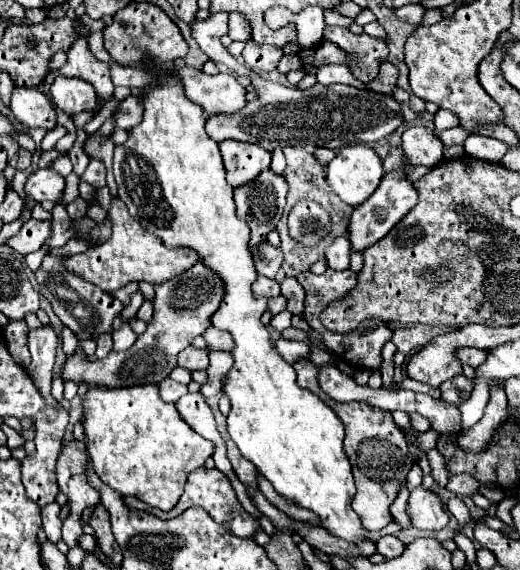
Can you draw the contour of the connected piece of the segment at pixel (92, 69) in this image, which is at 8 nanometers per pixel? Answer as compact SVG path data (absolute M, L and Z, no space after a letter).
M77 23L77 37L75 37L75 45L69 49L67 53L67 65L63 69L59 69L59 75L67 75L67 77L81 77L85 81L91 81L91 85L95 83L97 93L101 95L101 101L107 103L113 97L113 83L109 77L109 63L101 63L99 59L91 57L91 51L87 49L87 39L79 35L79 23Z

